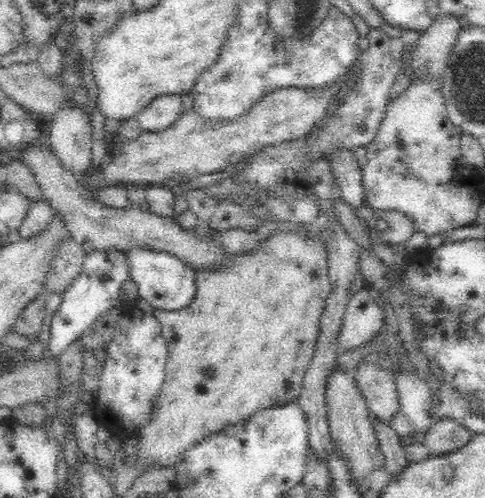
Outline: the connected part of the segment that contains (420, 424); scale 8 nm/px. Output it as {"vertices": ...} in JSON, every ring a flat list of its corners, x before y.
{"vertices":[[406,370,398,372,396,378,396,388,398,388,398,398,400,398,400,408,404,416,416,426,416,430,428,430,434,420,430,416,432,410,432,392,424,382,424,376,410,374]]}

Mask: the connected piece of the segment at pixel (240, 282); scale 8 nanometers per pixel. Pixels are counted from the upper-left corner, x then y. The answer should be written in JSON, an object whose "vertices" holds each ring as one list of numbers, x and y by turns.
{"vertices":[[320,220,312,226,304,226,304,224,296,224,296,230,290,232,266,232,266,238,258,242,256,250,250,250,250,254,232,254,232,258,228,260,228,264,214,268,214,270,198,270,194,276,194,284,196,284,196,298,192,304,188,304,188,308,182,310,154,310,154,316,158,318,158,322,162,324,162,334,166,338,166,346,168,346,168,366,166,366,166,380,160,388,160,394,154,398,154,410,152,410,152,422,148,426,144,426,140,432,140,450,138,450,138,464,146,462,148,468,152,468,154,464,170,464,170,466,180,466,180,460,184,460,184,454,188,452,188,448,192,448,194,444,198,444,200,440,210,438,216,432,222,432,224,428,228,428,230,424,242,424,248,420,248,416,252,416,254,412,260,412,264,408,276,408,276,406,284,406,296,398,300,398,302,394,302,386,304,386,304,376,308,372,308,366,312,362,316,344,318,344,318,336,322,332,322,312,324,306,328,306,328,298,332,292,332,284,328,280,328,250,326,244,322,240,314,240,308,238,310,230,314,232,322,232,326,228,326,224]]}

